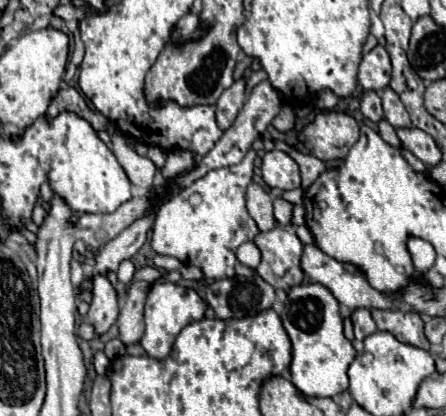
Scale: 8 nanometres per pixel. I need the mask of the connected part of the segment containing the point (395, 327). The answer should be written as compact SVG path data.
M372 310L372 318L378 330L390 332L402 344L410 344L422 350L430 350L430 342L424 336L424 322L418 312L400 312L400 310Z

